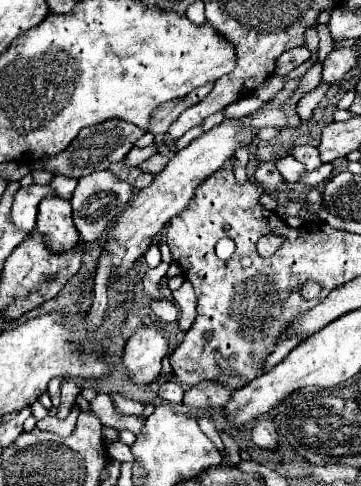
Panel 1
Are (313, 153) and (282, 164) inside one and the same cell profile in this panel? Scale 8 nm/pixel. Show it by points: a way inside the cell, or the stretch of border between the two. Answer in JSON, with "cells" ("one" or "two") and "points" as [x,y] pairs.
{"cells":"two","points":[[290,155],[293,155],[293,158],[295,158],[295,160],[298,160],[301,164],[304,164],[306,171]]}

